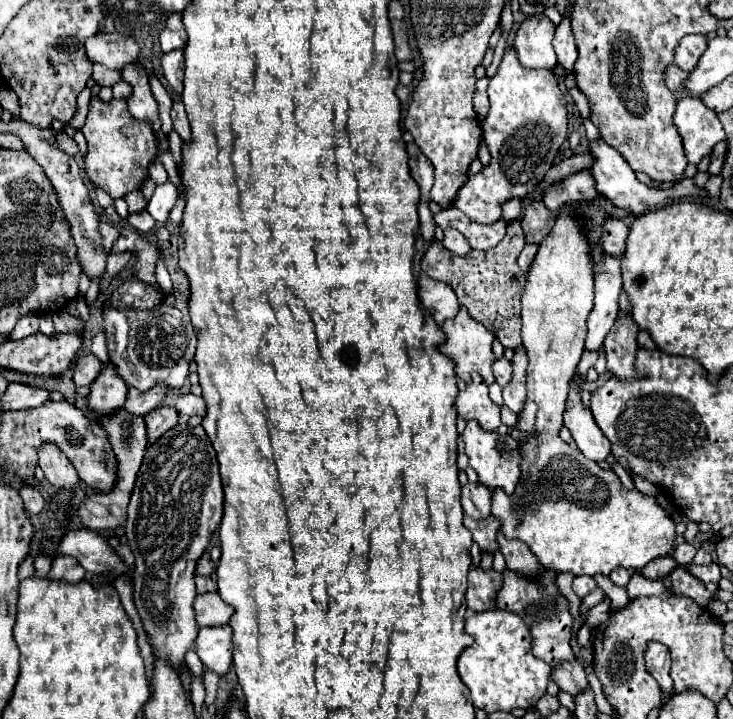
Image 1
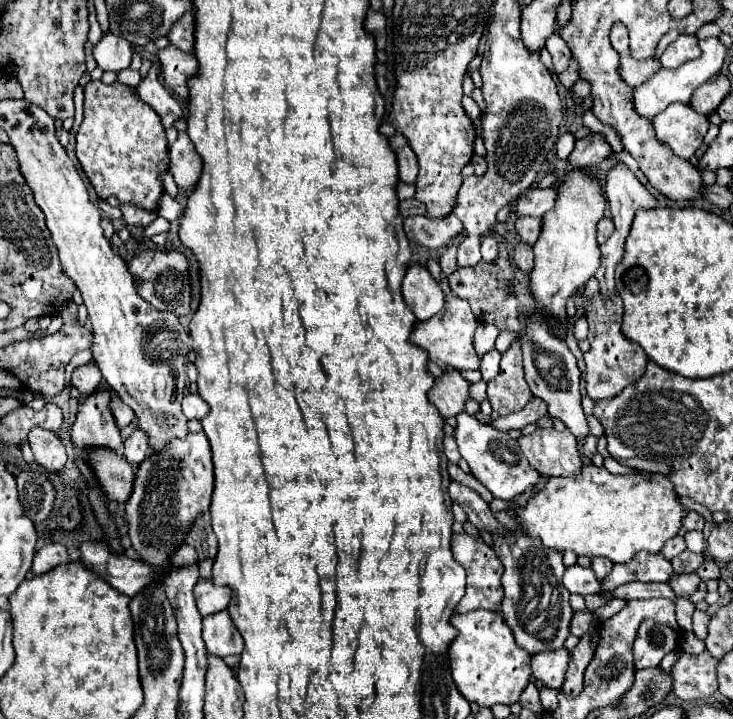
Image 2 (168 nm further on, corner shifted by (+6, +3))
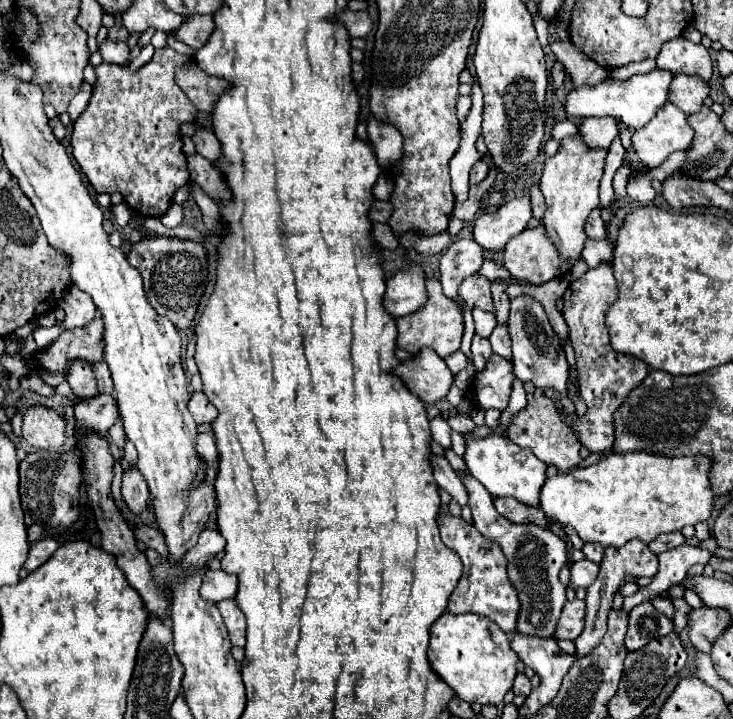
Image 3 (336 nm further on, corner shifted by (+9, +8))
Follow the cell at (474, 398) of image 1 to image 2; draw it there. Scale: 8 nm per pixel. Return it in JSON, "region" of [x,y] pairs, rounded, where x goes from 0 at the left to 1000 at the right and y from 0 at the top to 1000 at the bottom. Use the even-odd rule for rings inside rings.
{"region":[[[613,510],[602,524],[593,527],[593,535],[583,547],[583,552],[607,583],[621,580],[634,566],[634,555],[640,552],[640,533],[623,513]]]}

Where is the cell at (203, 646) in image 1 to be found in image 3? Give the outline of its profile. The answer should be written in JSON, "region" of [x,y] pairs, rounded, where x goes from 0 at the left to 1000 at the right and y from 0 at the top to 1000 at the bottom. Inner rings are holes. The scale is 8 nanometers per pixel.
{"region":[[[303,834],[297,840],[297,848],[306,860],[317,898],[333,898],[336,896],[336,868],[333,868],[330,851],[322,846],[322,837],[319,834]]]}

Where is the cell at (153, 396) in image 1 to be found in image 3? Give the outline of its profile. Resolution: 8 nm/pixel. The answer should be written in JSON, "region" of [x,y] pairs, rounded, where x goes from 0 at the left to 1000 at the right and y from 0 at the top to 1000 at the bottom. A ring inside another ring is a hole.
{"region":[[[134,548],[123,556],[104,562],[101,576],[104,576],[106,595],[123,595],[128,601],[136,601],[139,606],[145,606],[147,598],[164,581],[164,573],[158,567],[158,556],[153,548]]]}

